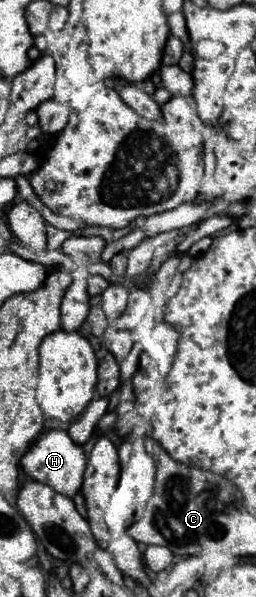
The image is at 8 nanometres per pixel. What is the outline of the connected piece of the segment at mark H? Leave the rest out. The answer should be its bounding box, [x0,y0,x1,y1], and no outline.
[20,429,86,497]

